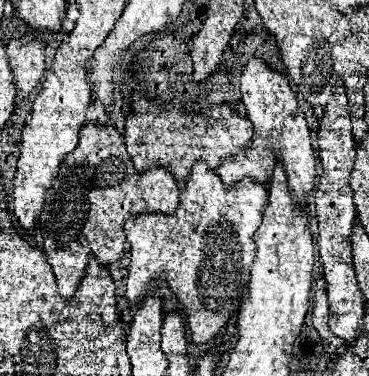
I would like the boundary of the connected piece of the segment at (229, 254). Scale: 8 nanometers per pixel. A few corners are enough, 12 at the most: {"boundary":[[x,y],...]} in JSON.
{"boundary":[[193,163],[173,215],[125,221],[129,305],[151,279],[193,343],[247,293],[267,187]]}

